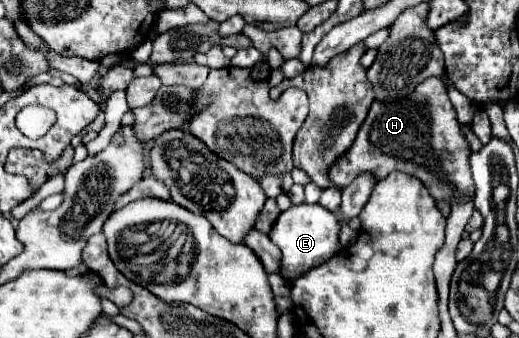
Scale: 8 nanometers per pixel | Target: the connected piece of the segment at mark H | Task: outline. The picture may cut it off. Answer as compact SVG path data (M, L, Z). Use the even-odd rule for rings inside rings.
M428 77L410 97L398 103L372 103L354 145L328 169L328 179L332 187L344 189L360 173L372 173L380 181L378 173L404 171L418 177L434 199L468 201L474 197L468 157L470 147L460 131L444 83L440 77Z

